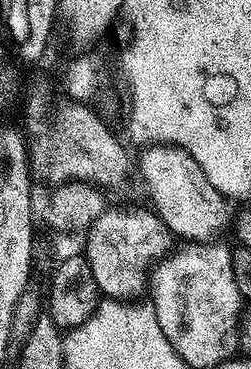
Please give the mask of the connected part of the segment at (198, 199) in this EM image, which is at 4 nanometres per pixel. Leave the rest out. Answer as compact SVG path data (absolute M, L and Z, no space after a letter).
M154 145L140 159L140 175L150 190L152 209L161 217L173 234L187 242L211 244L227 228L231 228L234 215L230 213L231 200L227 199L204 177L191 155L181 149L171 149L166 145Z

